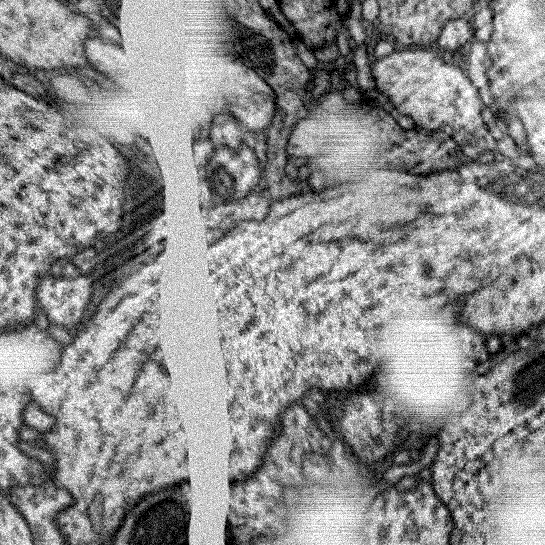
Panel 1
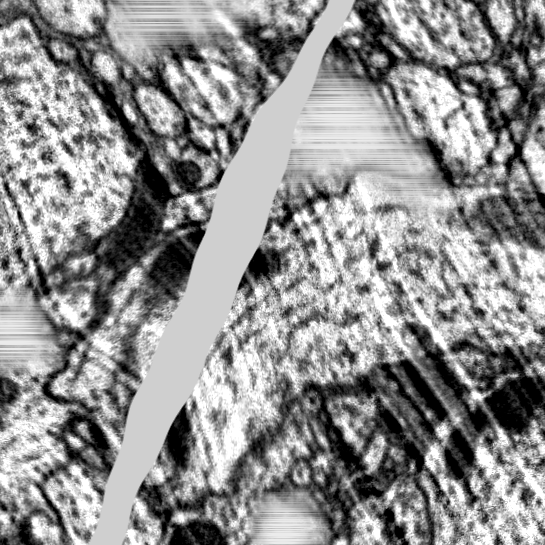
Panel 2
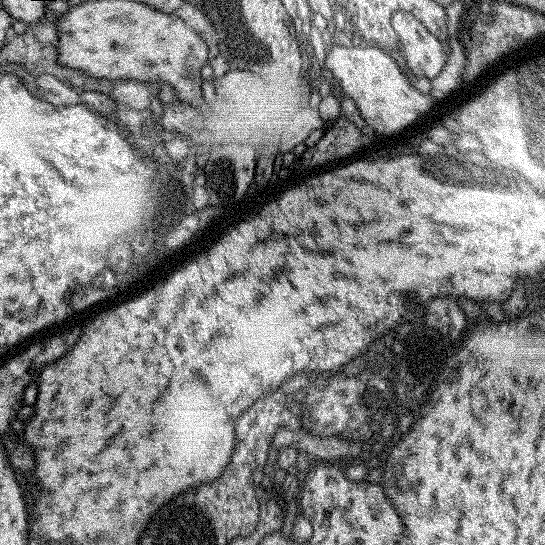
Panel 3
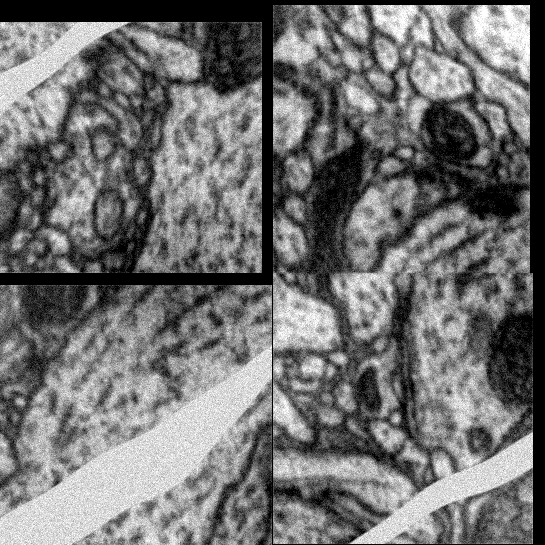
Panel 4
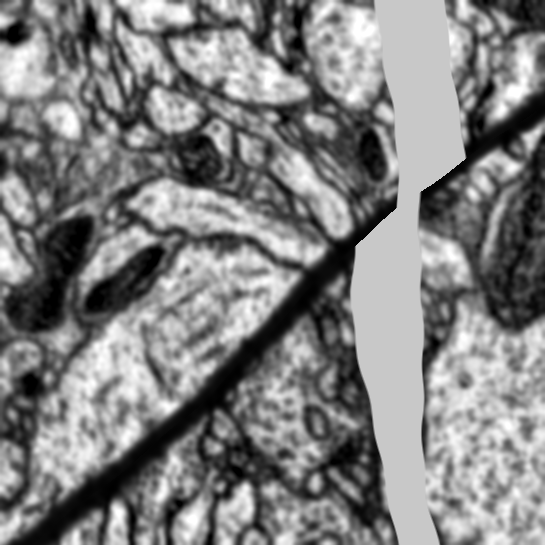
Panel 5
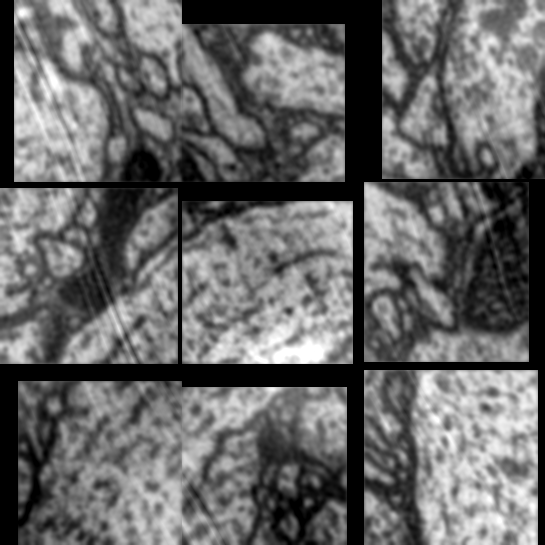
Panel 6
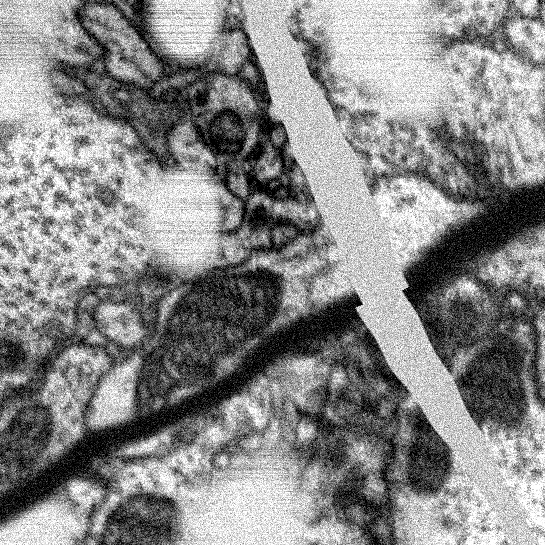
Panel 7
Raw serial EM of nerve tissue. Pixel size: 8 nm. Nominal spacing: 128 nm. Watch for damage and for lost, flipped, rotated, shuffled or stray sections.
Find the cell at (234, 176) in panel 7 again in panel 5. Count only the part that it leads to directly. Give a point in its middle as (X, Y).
(148, 61)

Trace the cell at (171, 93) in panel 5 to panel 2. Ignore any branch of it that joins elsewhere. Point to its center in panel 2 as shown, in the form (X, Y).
(206, 91)

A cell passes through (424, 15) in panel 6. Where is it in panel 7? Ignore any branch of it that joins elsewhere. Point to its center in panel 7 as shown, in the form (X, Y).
(530, 35)

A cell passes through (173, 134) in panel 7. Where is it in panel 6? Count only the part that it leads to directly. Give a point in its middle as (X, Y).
(153, 76)

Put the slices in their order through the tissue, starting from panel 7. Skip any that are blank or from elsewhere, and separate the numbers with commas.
7, 2, 1, 3, 6, 4, 5

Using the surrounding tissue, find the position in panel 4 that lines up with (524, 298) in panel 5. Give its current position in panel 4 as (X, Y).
(231, 67)

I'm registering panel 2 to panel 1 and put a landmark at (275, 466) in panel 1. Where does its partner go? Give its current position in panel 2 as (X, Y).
(267, 475)

